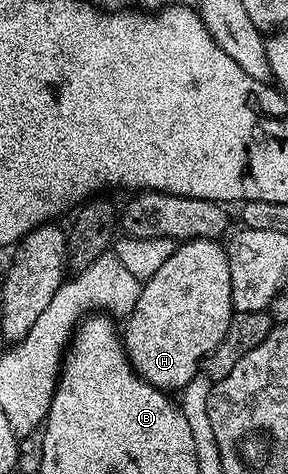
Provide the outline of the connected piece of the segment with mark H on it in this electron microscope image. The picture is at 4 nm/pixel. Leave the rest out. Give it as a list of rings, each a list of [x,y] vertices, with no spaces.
[[[185,239],[177,246],[176,252],[165,261],[162,269],[158,269],[158,273],[154,273],[154,277],[143,280],[138,301],[132,312],[126,316],[125,323],[128,324],[122,327],[122,342],[124,351],[128,355],[128,363],[134,368],[137,375],[142,376],[147,383],[154,385],[159,391],[179,393],[192,378],[201,374],[204,358],[216,348],[218,341],[222,341],[222,337],[226,337],[226,329],[230,329],[233,314],[232,294],[230,293],[230,261],[225,244],[215,239]]]

